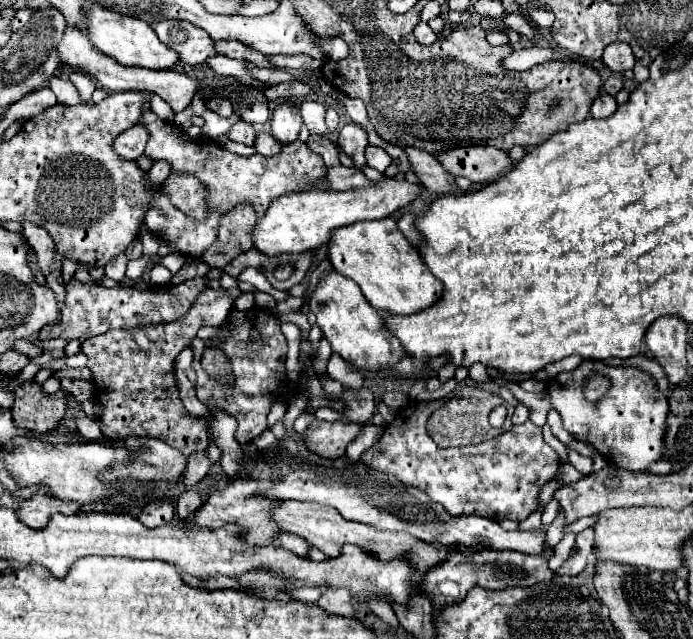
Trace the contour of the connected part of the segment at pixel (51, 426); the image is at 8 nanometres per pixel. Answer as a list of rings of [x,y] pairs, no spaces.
[[[36,379],[20,383],[14,395],[16,399],[10,409],[14,425],[36,433],[54,431],[68,411],[68,395],[64,391],[46,395]]]

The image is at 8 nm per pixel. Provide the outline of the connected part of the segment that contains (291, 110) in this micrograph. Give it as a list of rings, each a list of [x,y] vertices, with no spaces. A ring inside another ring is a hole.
[[[286,99],[278,103],[272,111],[272,135],[282,143],[292,143],[298,139],[300,127],[302,127],[302,117],[300,117],[300,107],[292,99]]]

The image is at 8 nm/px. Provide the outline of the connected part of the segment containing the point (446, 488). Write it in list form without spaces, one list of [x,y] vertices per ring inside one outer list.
[[[414,403],[400,409],[384,435],[360,461],[370,469],[394,475],[404,485],[420,487],[432,501],[442,503],[452,517],[476,513],[494,521],[524,521],[530,513],[538,511],[538,493],[544,483],[556,477],[560,467],[558,453],[542,439],[542,427],[526,421],[486,443],[442,449],[426,433],[424,425],[430,413],[430,403]]]

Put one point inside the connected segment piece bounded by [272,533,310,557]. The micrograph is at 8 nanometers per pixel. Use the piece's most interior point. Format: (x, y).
(300, 546)

